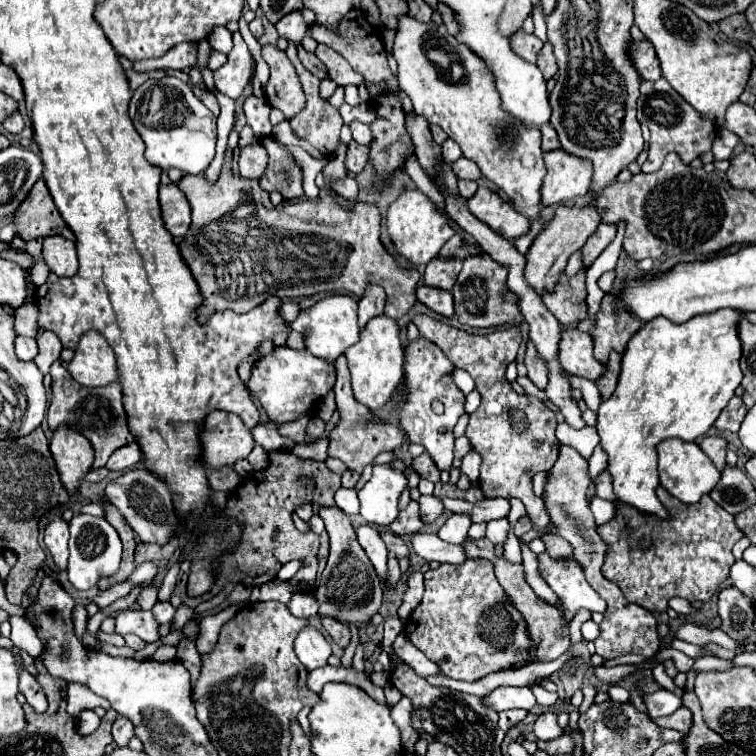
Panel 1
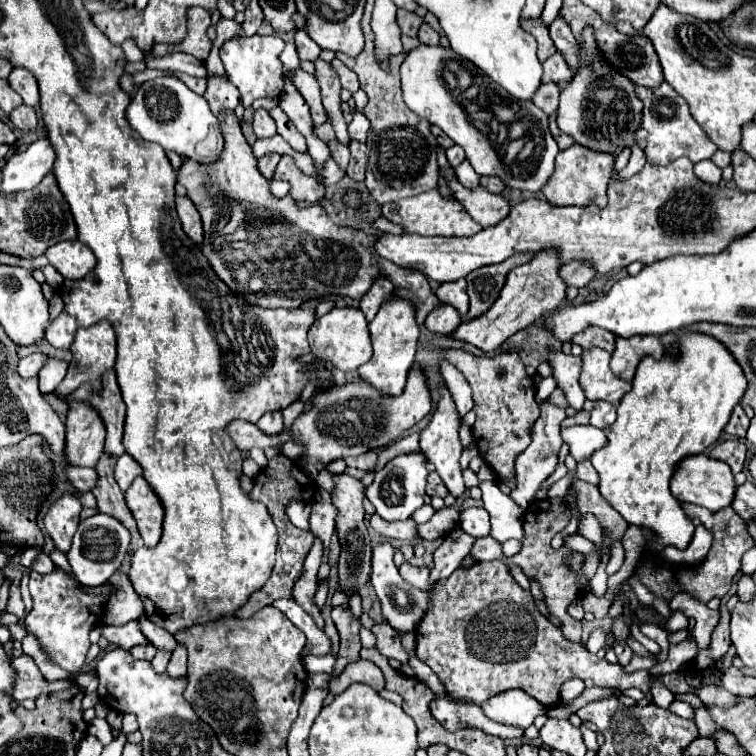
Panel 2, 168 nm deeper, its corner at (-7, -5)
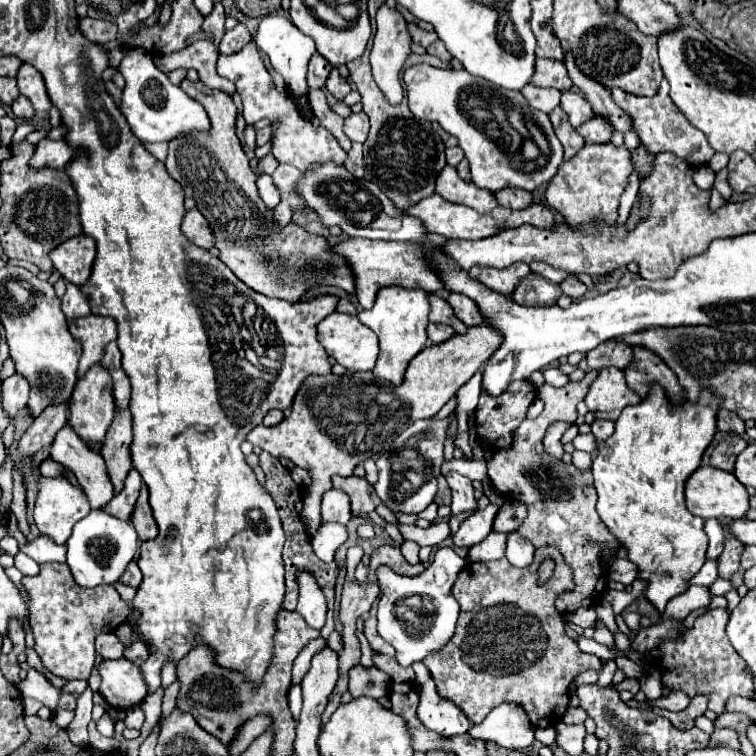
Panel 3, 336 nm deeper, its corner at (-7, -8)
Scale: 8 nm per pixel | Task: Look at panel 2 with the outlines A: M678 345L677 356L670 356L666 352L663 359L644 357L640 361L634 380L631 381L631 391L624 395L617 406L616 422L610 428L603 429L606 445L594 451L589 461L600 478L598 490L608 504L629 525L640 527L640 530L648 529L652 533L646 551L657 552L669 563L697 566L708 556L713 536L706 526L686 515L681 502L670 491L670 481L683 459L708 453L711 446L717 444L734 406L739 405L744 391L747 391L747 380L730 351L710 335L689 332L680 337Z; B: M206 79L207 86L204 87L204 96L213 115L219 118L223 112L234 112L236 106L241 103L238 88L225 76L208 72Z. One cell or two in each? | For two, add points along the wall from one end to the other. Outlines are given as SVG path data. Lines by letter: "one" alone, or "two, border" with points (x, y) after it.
A: two, border (696, 523), (691, 540), (685, 548), (681, 549), (669, 545), (657, 552)
B: one

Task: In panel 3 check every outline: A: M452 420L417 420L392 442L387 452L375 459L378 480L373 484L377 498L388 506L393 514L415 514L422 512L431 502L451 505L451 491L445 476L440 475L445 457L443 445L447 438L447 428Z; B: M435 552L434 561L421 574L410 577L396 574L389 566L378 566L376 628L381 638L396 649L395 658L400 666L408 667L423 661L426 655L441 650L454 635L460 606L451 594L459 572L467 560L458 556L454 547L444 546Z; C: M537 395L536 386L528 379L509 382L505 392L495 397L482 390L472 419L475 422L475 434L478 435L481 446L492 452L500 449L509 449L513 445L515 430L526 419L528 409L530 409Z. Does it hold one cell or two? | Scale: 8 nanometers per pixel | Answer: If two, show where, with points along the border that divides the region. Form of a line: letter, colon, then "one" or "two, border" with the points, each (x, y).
A: two, border (439, 475), (436, 477), (436, 492), (433, 501)
B: one
C: one

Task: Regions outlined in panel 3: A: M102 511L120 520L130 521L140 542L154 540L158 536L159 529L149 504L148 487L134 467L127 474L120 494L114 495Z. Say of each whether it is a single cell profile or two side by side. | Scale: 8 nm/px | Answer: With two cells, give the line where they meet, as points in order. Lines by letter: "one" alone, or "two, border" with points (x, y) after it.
A: two, border (142, 482), (136, 501), (129, 514), (129, 520)

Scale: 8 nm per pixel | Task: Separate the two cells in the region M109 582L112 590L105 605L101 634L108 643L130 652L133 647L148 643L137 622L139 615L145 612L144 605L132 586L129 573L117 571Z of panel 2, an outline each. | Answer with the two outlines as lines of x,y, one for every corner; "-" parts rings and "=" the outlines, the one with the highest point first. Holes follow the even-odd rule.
117,571
109,579
112,587
108,604
105,605
103,623
112,626
122,626
139,619
139,615
145,612
144,605
138,597
129,573
=
137,620
129,621
129,623
122,626
104,624
101,634
102,637
108,639
108,643
129,652
133,647
146,645
148,643
148,639
146,639
142,631
140,631

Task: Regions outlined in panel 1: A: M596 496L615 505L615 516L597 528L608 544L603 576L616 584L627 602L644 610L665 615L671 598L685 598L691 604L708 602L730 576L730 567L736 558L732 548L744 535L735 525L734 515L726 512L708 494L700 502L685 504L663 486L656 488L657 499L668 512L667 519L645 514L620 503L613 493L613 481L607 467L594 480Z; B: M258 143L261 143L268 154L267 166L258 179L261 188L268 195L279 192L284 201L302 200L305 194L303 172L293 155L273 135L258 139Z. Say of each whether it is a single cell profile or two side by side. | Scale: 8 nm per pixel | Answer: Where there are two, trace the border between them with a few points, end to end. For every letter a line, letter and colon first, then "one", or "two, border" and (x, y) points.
A: one
B: one

